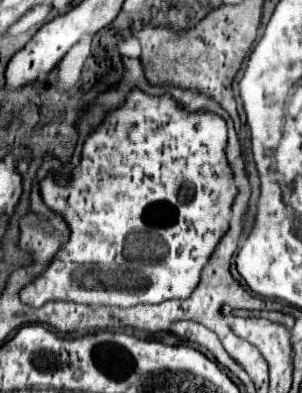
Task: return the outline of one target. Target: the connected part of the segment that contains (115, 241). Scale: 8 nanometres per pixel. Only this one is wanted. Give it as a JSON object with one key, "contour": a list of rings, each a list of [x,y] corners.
{"contour":[[[140,90],[128,94],[126,104],[110,112],[104,126],[86,140],[82,162],[74,170],[72,184],[60,188],[52,180],[42,182],[44,202],[70,222],[72,236],[50,268],[22,288],[22,302],[42,306],[50,300],[72,300],[92,306],[134,306],[188,298],[214,246],[228,230],[236,186],[224,156],[224,146],[226,122],[220,116],[208,112],[188,114],[170,96],[154,98]]]}

